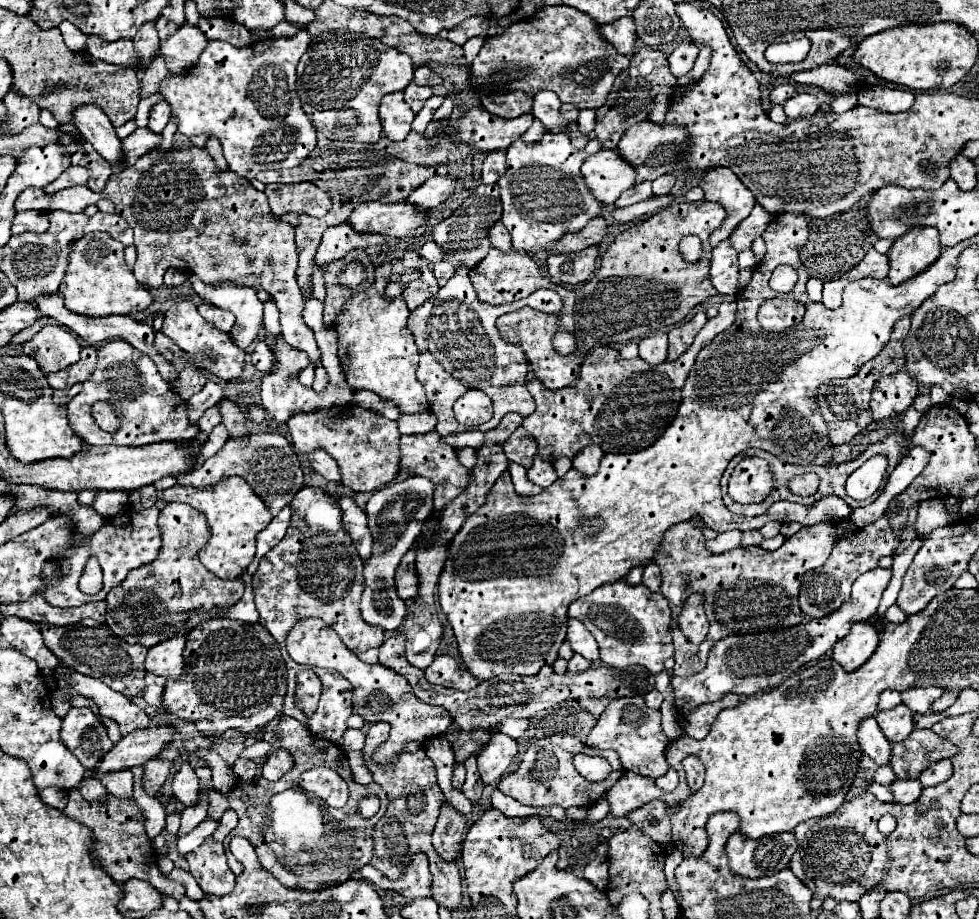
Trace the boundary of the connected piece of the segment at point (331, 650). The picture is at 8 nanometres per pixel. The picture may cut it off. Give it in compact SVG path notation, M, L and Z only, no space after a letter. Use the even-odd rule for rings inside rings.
M312 618L312 620L298 622L286 638L286 648L288 648L290 658L298 664L338 670L354 686L354 690L352 690L354 692L354 714L362 716L370 724L388 722L392 726L390 738L374 750L374 762L378 766L394 764L398 760L398 754L402 752L402 748L408 742L422 744L430 738L442 736L452 722L452 716L446 708L432 706L432 704L426 704L420 698L416 698L410 684L406 682L406 678L402 678L398 672L394 672L382 664L366 664L366 662L358 660L356 654L352 650L348 650L342 644L342 640L336 636L336 632L330 630L330 626L326 626L322 620Z

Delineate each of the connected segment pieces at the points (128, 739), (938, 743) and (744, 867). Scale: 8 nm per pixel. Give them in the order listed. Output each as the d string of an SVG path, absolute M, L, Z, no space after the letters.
M140 728L124 736L104 758L86 774L86 778L98 778L106 772L118 772L132 766L140 766L152 760L168 742L172 732L168 728Z
M914 730L910 738L892 744L890 768L898 778L918 778L918 774L934 760L950 758L956 746L942 740L932 730Z
M734 832L726 842L730 870L744 878L762 878L780 872L788 866L794 850L796 838L792 832L762 836L758 840Z

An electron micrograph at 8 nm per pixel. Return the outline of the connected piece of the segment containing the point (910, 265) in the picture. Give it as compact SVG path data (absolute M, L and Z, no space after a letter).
M932 226L910 228L902 238L896 238L888 258L890 258L890 284L900 284L924 268L928 268L942 252L938 230Z

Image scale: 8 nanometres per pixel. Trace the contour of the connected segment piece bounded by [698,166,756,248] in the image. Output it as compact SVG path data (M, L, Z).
M710 168L700 178L700 188L704 190L704 198L718 202L726 208L728 218L724 222L724 228L718 228L710 234L712 248L718 246L718 242L726 240L730 232L752 212L756 200L754 194L740 182L736 174L732 174L730 168Z

